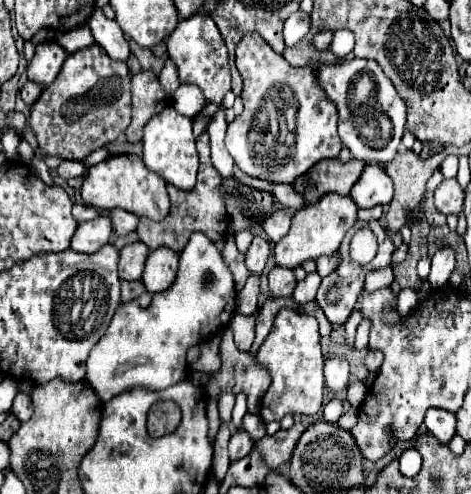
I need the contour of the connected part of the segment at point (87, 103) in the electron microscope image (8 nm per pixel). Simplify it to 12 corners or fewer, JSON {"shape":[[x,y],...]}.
{"shape":[[70,53],[30,109],[46,157],[82,161],[130,123],[130,71]]}

